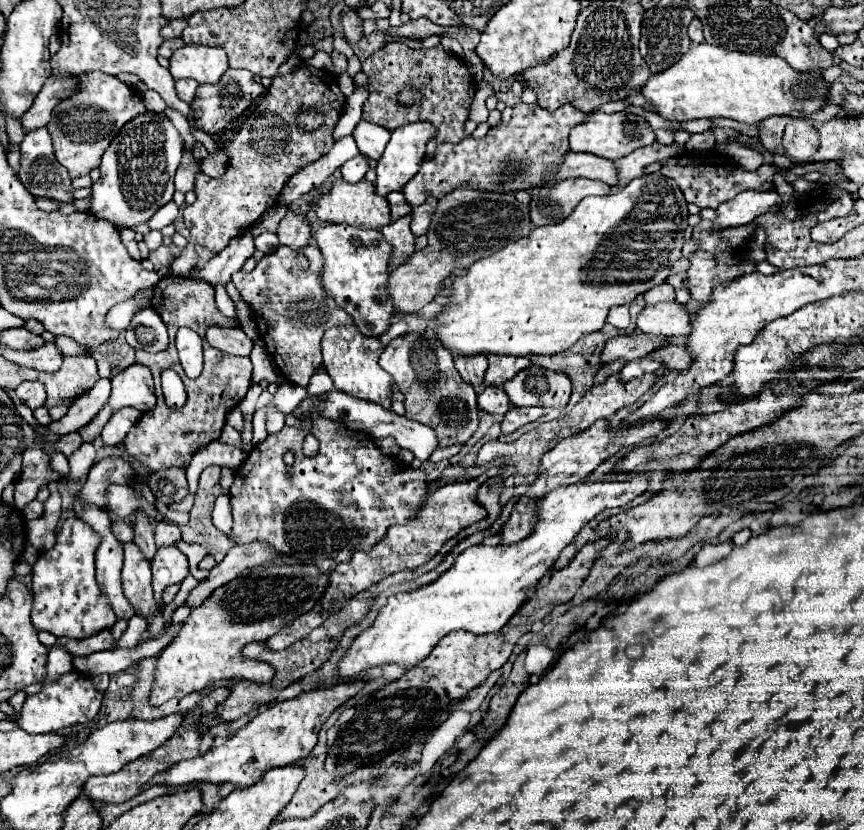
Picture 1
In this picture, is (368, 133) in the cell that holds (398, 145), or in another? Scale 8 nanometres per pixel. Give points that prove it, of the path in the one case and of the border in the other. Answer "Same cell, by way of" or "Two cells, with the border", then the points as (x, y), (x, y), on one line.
Two cells, with the border (377, 161), (380, 160), (381, 156), (383, 156), (383, 152), (387, 147), (388, 141), (391, 139), (392, 133)

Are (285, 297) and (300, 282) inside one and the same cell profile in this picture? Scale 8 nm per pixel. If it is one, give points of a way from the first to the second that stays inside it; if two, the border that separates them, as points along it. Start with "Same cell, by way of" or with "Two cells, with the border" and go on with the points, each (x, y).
Same cell, by way of (299, 296)

